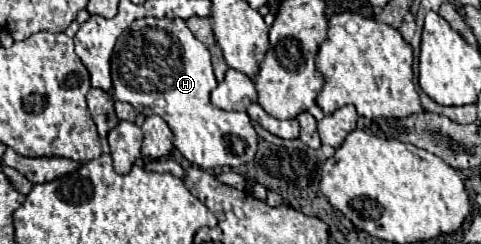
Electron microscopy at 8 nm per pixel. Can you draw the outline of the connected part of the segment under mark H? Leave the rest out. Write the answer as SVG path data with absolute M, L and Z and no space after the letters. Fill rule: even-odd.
M143 17L129 25L129 29L117 39L113 55L111 55L111 81L113 89L109 97L113 101L129 103L137 113L143 115L159 115L165 119L169 129L173 131L173 145L181 151L181 155L205 169L217 169L223 165L239 167L255 157L257 151L257 133L251 125L247 113L223 111L213 107L209 101L211 91L217 87L209 49L193 37L189 27L183 19L157 19L157 17Z

